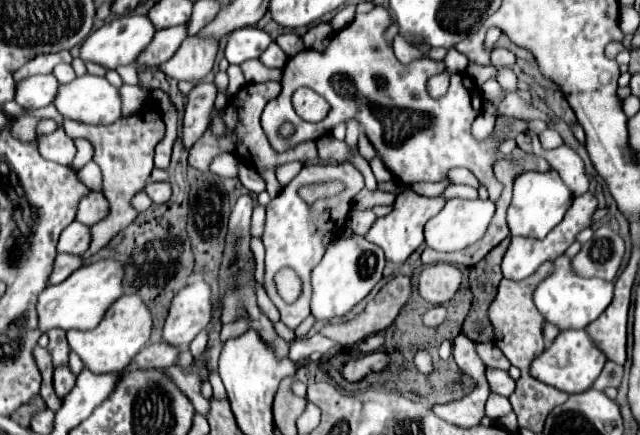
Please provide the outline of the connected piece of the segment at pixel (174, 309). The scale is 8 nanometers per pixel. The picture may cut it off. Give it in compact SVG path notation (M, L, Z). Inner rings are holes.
M195 282L177 292L163 328L163 340L187 348L213 320L213 298L207 282Z

